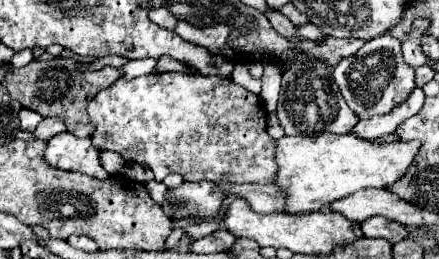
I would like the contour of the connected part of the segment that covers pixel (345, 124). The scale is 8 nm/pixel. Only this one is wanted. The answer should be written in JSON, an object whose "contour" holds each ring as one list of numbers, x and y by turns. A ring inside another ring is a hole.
{"contour":[[329,38,325,42,303,40,301,60,297,60,291,66,291,70,283,74,283,86,281,86,281,96,277,104,277,116,285,134,289,136,293,134,295,136,319,136,321,132,351,134,359,118,345,104,333,80,333,68,337,66,337,60,341,56,351,56,363,44,365,40,357,40,357,38]]}

